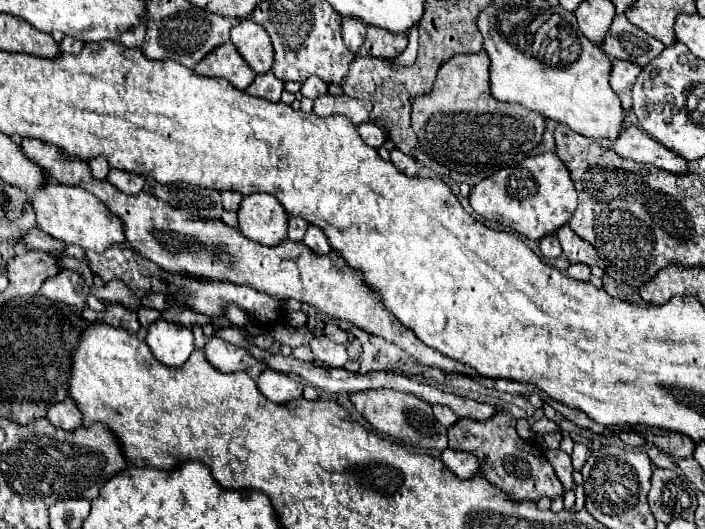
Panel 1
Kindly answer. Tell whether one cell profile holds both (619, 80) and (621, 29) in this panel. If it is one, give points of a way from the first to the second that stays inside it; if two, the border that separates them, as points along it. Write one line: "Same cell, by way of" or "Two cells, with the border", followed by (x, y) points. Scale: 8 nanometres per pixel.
Two cells, with the border (611, 59), (617, 58), (620, 60), (627, 60), (630, 61), (632, 64), (637, 64), (639, 67), (642, 67), (643, 69)

